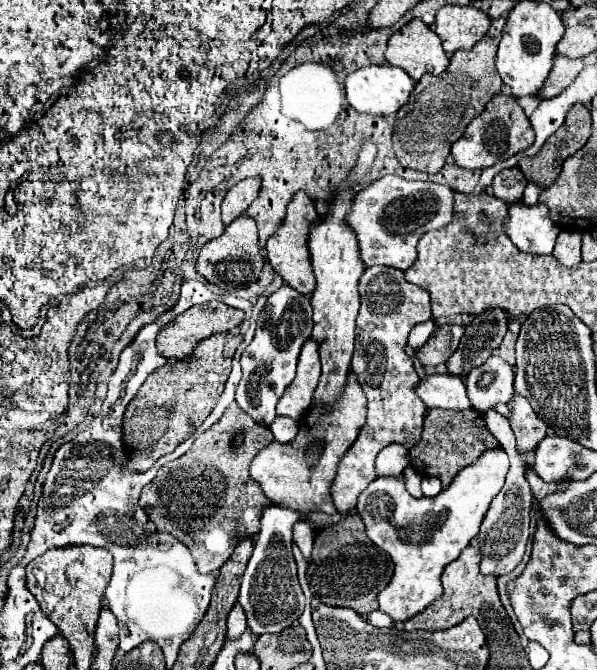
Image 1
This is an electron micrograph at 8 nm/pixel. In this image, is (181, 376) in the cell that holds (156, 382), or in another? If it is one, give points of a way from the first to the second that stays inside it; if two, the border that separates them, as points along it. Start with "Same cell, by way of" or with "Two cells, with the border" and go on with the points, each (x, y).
Same cell, by way of (168, 378)

